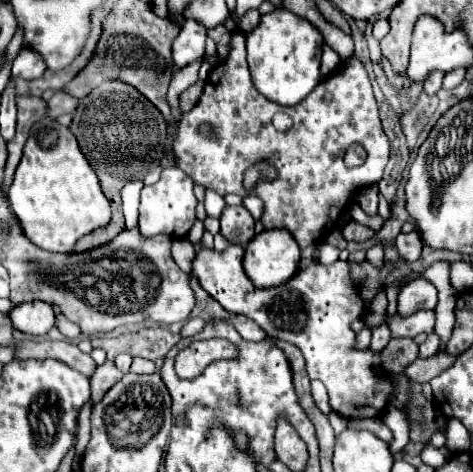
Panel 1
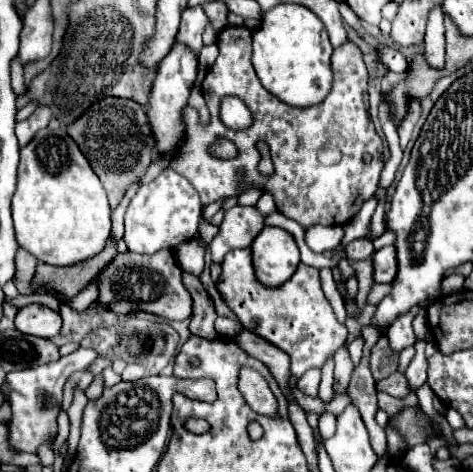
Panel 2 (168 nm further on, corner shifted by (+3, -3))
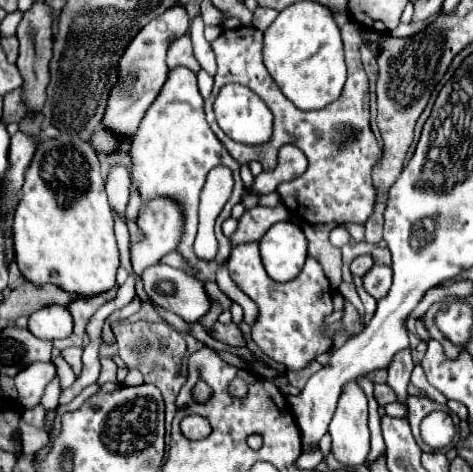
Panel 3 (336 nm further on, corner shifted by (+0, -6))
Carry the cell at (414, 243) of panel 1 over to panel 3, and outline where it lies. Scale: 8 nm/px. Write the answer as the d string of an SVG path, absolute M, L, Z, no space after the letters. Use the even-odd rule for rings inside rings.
M374 265L368 275L364 275L364 289L374 297L382 299L392 285L392 269L384 265Z

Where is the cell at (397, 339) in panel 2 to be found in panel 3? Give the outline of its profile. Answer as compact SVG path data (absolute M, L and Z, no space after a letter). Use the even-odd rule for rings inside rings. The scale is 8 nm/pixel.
M400 351L400 355L396 355L392 365L388 367L388 381L386 381L386 385L390 385L396 391L398 401L402 405L406 405L406 399L408 399L406 387L410 383L412 369L414 369L414 361L410 357L410 351Z

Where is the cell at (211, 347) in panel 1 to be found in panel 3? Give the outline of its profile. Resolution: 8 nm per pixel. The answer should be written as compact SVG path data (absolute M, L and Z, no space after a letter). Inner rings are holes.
M188 415L180 423L184 437L190 440L201 440L208 437L212 432L212 427L208 420L200 415Z

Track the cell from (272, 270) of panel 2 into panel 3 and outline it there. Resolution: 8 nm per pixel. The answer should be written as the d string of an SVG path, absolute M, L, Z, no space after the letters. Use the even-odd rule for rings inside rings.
M282 221L260 239L260 253L274 281L292 281L298 277L308 257L308 239L296 223Z

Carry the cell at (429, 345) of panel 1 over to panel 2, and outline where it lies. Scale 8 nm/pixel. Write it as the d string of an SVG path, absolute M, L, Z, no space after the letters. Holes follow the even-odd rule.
M419 340L415 344L415 356L409 364L409 368L405 370L405 376L411 384L411 390L419 388L425 380L427 380L427 356L425 355L426 340Z

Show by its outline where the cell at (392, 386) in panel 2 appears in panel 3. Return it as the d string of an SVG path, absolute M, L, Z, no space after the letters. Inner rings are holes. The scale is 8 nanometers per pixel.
M374 385L374 399L378 405L388 405L396 401L396 395L392 395L392 389L388 385Z

